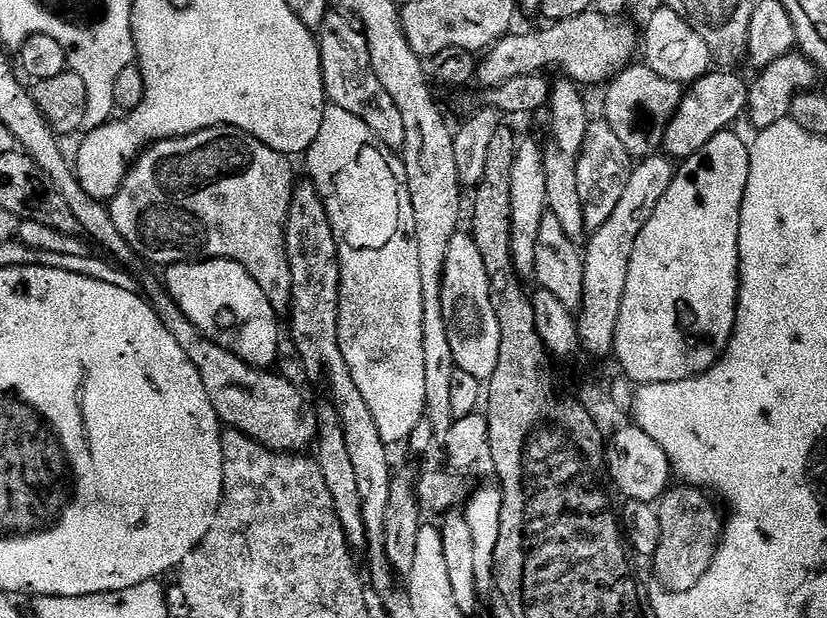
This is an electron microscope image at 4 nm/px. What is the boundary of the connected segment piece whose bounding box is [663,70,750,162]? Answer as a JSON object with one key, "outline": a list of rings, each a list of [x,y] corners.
{"outline":[[[709,70],[705,76],[692,81],[690,87],[685,91],[682,102],[669,122],[664,132],[663,151],[669,157],[683,162],[689,156],[698,154],[714,134],[729,131],[736,119],[745,115],[748,106],[749,81],[735,76],[732,70]]]}

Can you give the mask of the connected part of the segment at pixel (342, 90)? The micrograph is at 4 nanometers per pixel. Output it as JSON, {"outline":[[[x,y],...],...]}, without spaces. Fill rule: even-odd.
{"outline":[[[329,10],[318,30],[320,46],[320,69],[324,71],[324,95],[329,105],[347,110],[354,118],[362,118],[385,149],[403,149],[406,129],[402,123],[402,110],[394,98],[386,94],[374,66],[370,62],[370,50],[363,31],[345,13]]]}

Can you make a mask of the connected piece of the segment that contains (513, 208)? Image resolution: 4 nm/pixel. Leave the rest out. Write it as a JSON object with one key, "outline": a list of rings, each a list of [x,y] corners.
{"outline":[[[528,140],[519,145],[514,158],[514,174],[510,174],[510,224],[512,226],[512,257],[516,266],[516,272],[521,279],[528,280],[534,276],[536,263],[535,256],[538,255],[538,234],[542,234],[542,222],[548,213],[548,199],[546,198],[546,166],[544,158],[546,152],[539,148],[534,141]]]}

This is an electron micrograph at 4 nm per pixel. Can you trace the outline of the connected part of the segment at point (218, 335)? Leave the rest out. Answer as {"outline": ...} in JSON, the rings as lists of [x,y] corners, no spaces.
{"outline":[[[202,260],[186,264],[173,264],[162,276],[162,283],[180,305],[182,314],[202,330],[208,340],[230,350],[238,358],[255,368],[271,369],[281,355],[280,320],[272,304],[262,294],[262,286],[250,278],[240,264],[232,260]]]}

